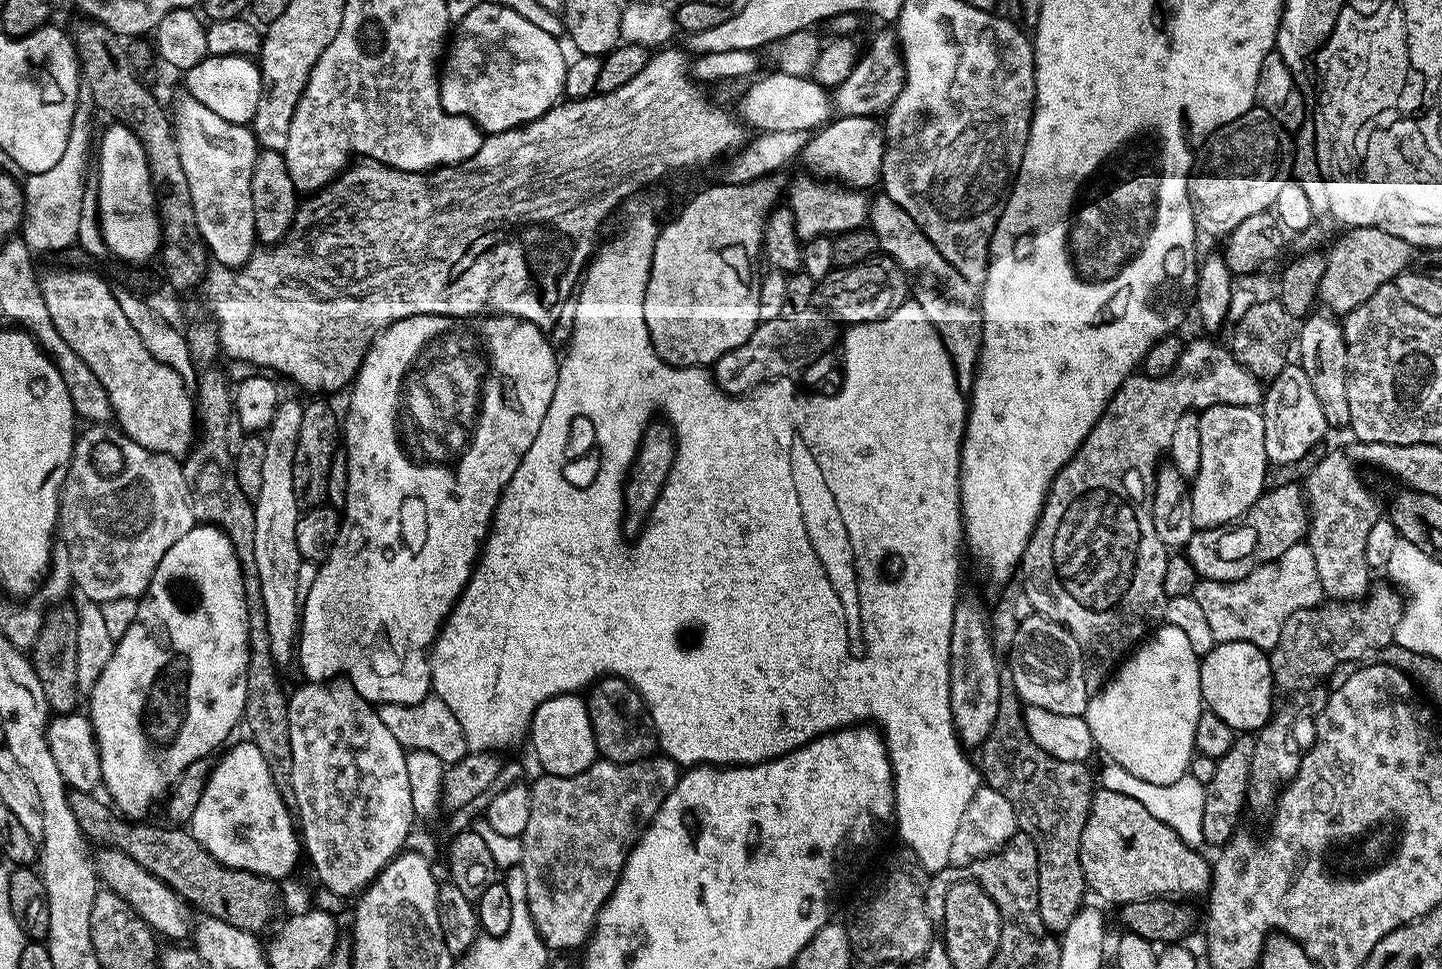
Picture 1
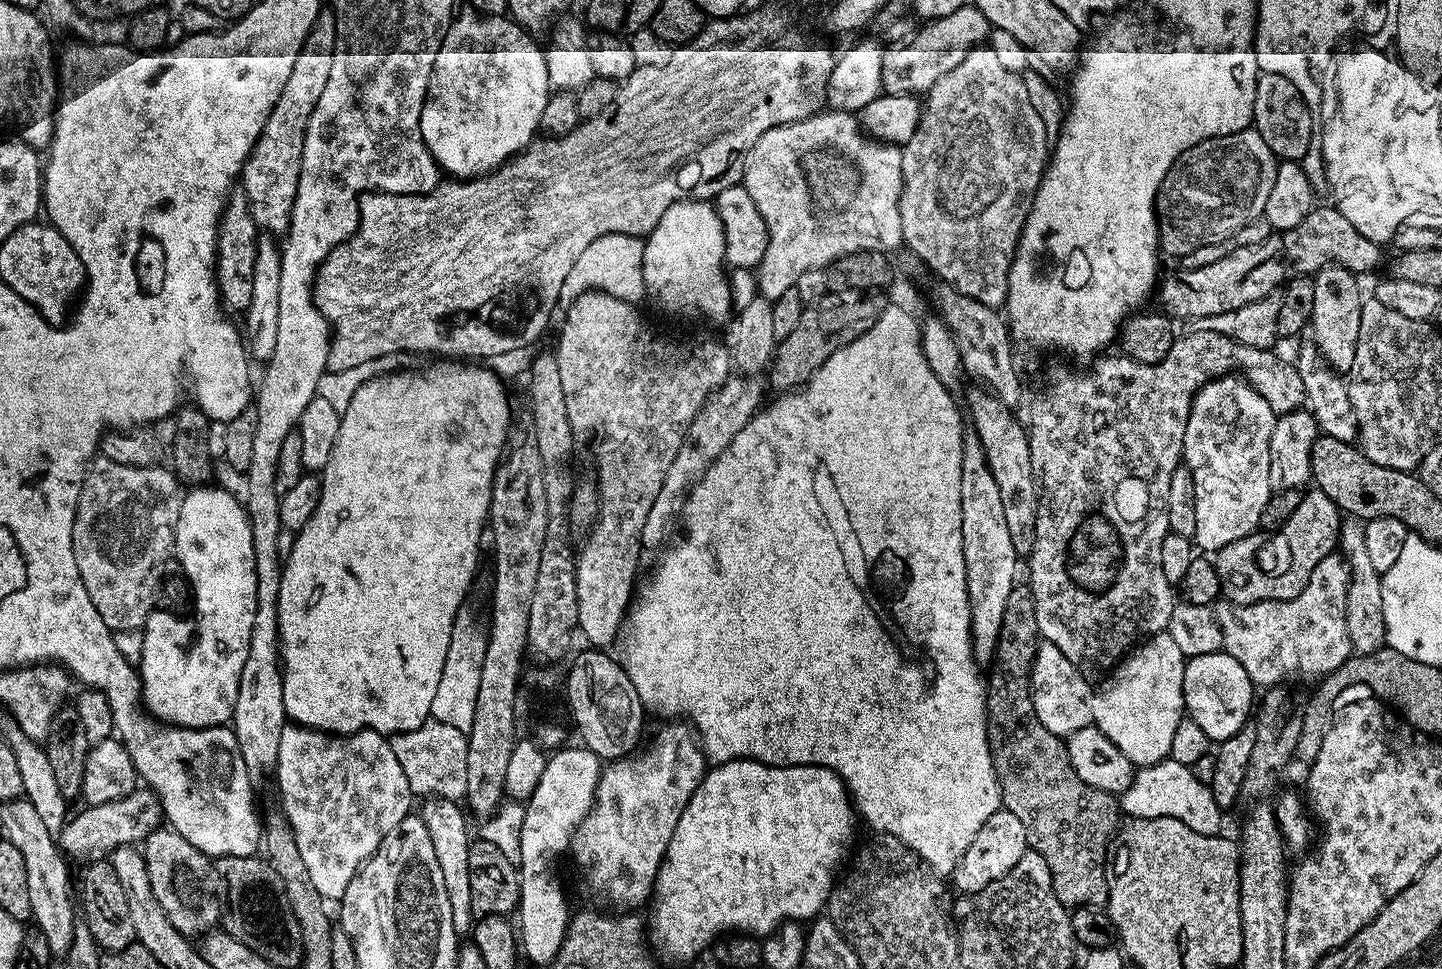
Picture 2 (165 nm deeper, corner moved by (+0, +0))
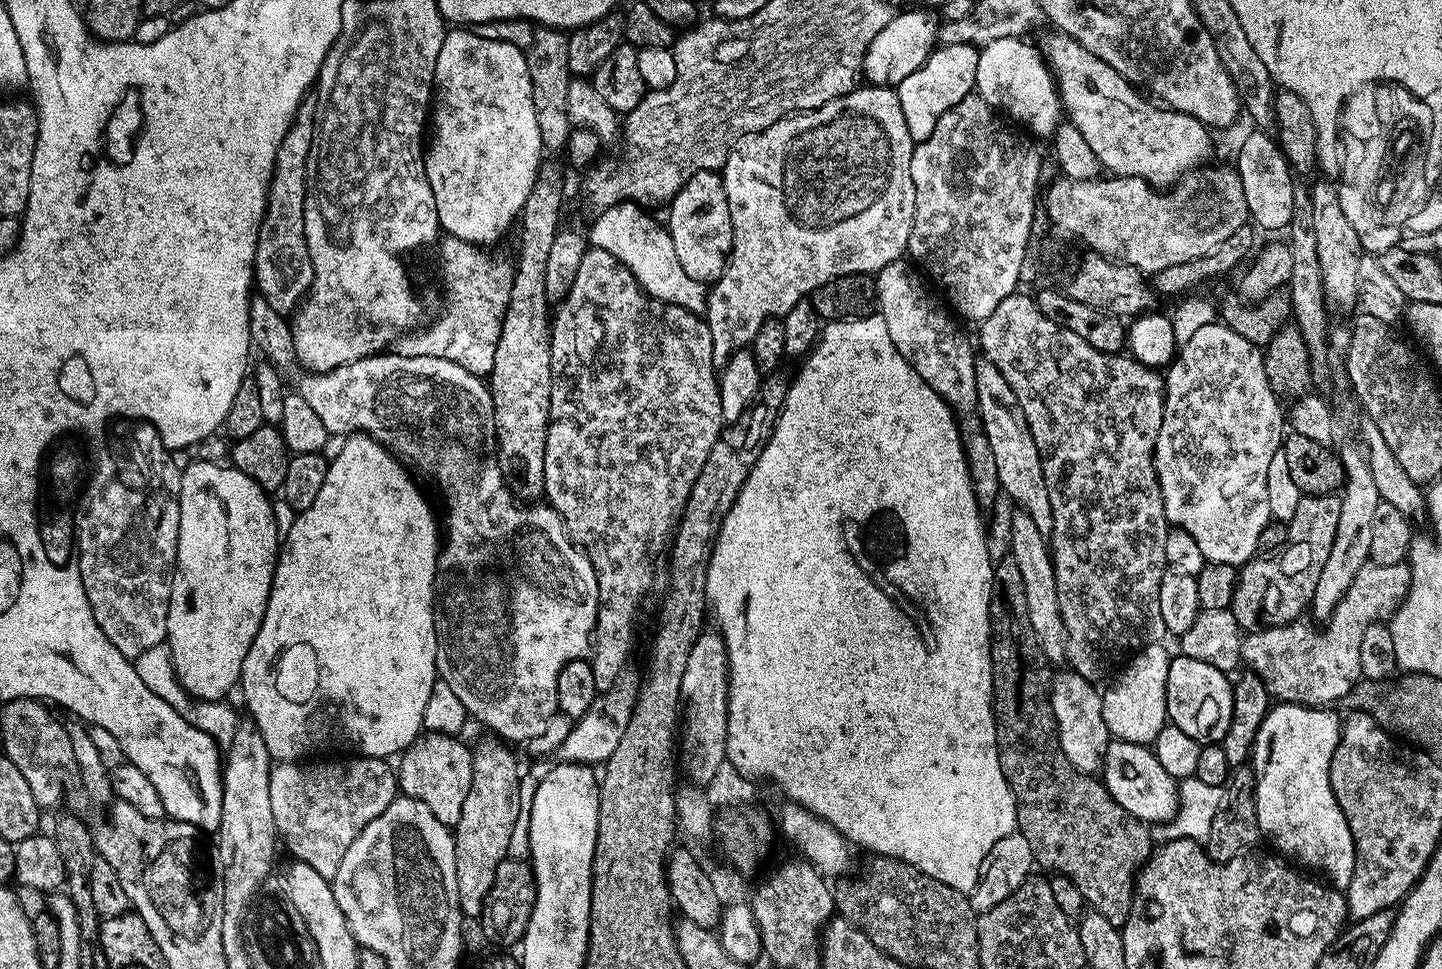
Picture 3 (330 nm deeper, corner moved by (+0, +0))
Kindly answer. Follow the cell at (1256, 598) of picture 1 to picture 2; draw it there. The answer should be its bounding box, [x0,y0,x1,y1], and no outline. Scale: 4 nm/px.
[1214,554,1353,690]

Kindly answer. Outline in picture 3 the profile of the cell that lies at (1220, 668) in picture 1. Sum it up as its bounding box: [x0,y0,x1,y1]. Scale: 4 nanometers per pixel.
[1166,655,1234,745]

